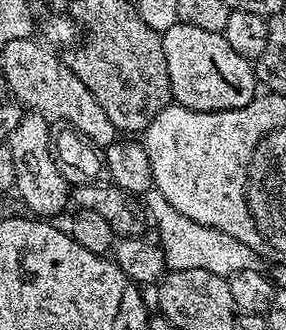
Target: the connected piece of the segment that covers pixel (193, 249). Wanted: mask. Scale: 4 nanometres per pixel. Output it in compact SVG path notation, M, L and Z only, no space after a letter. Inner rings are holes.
M150 188L142 194L141 200L145 206L145 212L150 224L155 225L159 232L158 244L163 250L163 258L167 263L167 269L177 271L213 271L213 275L221 275L228 278L233 271L257 271L261 268L261 258L245 243L233 239L233 235L225 235L225 231L217 231L213 227L205 227L205 223L195 223L193 219L181 215L165 195L157 188Z

